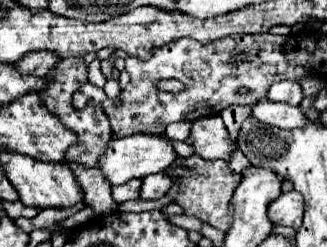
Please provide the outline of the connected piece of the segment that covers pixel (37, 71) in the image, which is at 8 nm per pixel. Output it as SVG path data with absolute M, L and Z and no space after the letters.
M33 51L33 53L27 53L27 57L19 59L17 67L19 67L21 73L35 75L35 77L45 77L55 67L55 63L59 63L59 59L61 57L57 53Z

